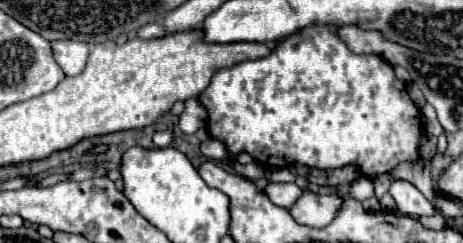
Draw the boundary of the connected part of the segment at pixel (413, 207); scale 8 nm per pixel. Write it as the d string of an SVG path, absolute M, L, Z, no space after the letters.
M393 180L389 188L397 202L399 212L407 216L429 216L433 214L433 204L407 180Z

